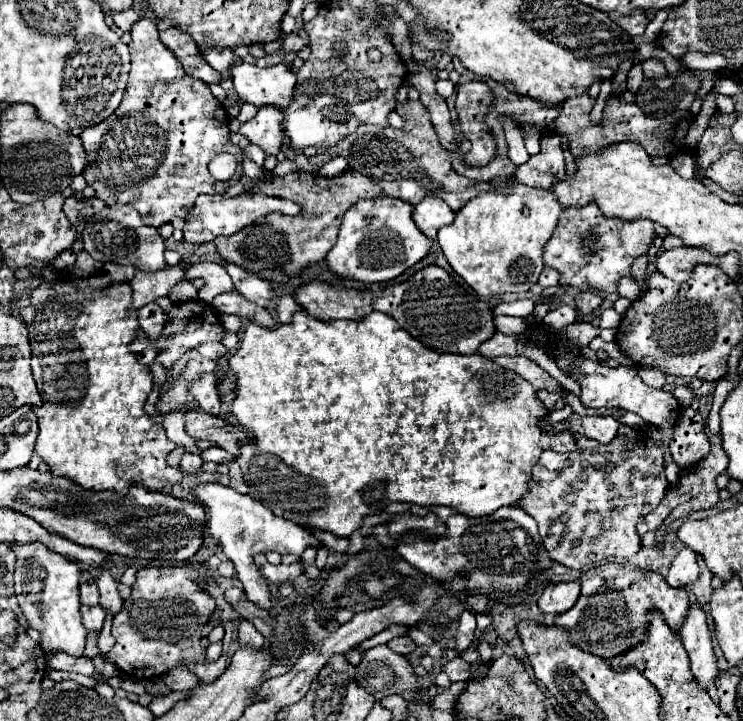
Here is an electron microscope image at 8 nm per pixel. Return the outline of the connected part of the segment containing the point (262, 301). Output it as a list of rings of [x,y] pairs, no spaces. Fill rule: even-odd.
[[[225,262],[223,268],[231,276],[235,290],[241,292],[249,302],[253,302],[257,306],[263,306],[263,308],[267,308],[271,304],[273,288],[271,288],[269,280],[263,280],[263,278],[255,276],[253,272],[247,272],[247,270],[231,264],[231,262]]]

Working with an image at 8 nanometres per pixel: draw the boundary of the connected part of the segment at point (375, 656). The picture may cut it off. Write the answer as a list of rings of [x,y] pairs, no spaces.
[[[375,646],[363,652],[357,674],[359,678],[363,678],[363,688],[377,700],[389,694],[411,698],[411,694],[421,686],[407,658],[387,646]]]

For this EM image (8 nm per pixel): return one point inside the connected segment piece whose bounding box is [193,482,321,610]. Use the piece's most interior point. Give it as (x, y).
(242, 527)

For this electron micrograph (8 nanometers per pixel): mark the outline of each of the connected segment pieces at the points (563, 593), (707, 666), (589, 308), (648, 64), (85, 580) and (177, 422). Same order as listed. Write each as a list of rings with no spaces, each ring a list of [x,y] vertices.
[[[559,582],[547,584],[539,596],[539,608],[545,614],[561,614],[567,612],[579,598],[579,582]]]
[[[691,602],[687,610],[687,620],[683,620],[679,628],[681,642],[689,654],[693,676],[699,686],[709,690],[717,680],[717,662],[711,646],[711,632],[705,622],[705,612],[699,602]]]
[[[583,290],[583,292],[579,292],[579,294],[575,296],[575,304],[577,304],[577,308],[579,308],[583,314],[591,314],[595,308],[601,306],[601,302],[603,302],[601,294],[591,292],[591,290]]]
[[[647,58],[647,60],[641,62],[641,66],[643,66],[645,76],[663,76],[667,72],[665,64],[661,60],[657,60],[657,58]]]
[[[83,570],[83,576],[81,576],[81,604],[87,604],[87,606],[97,606],[99,604],[97,584],[87,570]]]
[[[185,406],[185,408],[175,408],[173,412],[167,412],[165,418],[163,418],[163,428],[167,430],[167,436],[169,436],[175,444],[185,446],[187,452],[199,454],[201,450],[195,446],[195,440],[193,440],[193,438],[187,434],[187,430],[185,430],[185,412],[187,412],[187,410],[189,410],[189,408]]]

